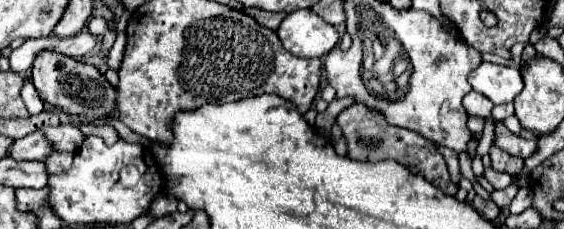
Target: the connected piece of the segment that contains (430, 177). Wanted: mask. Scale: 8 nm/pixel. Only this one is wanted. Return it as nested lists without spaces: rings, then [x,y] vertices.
[[[353,103],[351,107],[343,109],[337,115],[337,125],[343,131],[343,137],[345,137],[347,147],[349,147],[347,155],[351,155],[351,159],[357,159],[357,161],[363,161],[363,163],[365,161],[375,163],[375,161],[393,159],[397,163],[403,163],[411,173],[425,177],[431,185],[441,189],[445,195],[455,195],[457,193],[459,187],[455,183],[451,183],[447,163],[445,163],[443,155],[437,151],[435,143],[431,143],[429,139],[423,139],[419,133],[387,125],[383,115],[379,115],[377,111],[371,111],[369,107],[361,105],[361,103]]]

